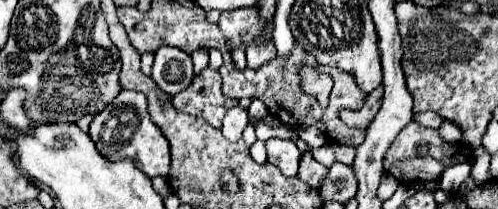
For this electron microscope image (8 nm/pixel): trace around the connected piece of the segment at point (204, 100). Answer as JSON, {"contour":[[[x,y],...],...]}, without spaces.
{"contour":[[[209,66],[193,80],[193,84],[187,90],[173,96],[171,102],[179,112],[185,112],[191,116],[201,116],[217,130],[221,128],[221,120],[223,120],[225,112],[239,104],[237,100],[223,96],[221,74],[219,74],[219,70],[213,70]]]}

